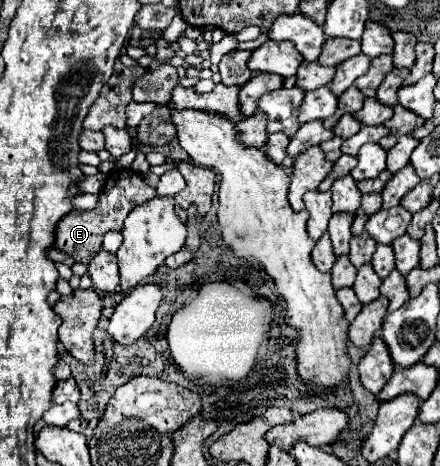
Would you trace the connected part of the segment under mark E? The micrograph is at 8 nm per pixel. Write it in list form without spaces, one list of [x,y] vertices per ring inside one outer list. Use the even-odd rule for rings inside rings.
[[[114,170],[108,174],[106,184],[102,192],[98,194],[98,202],[92,210],[72,210],[64,218],[58,220],[56,224],[56,240],[54,248],[72,256],[74,262],[88,264],[100,250],[102,250],[102,238],[110,230],[122,230],[124,228],[124,218],[140,204],[152,200],[156,196],[156,190],[150,188],[142,176],[134,170]]]

